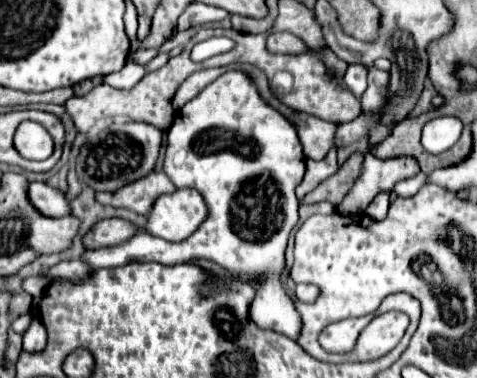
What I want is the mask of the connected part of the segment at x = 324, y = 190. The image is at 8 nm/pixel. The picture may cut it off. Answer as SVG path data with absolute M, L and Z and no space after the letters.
M353 154L337 174L333 174L325 182L321 182L313 192L309 192L301 200L301 204L315 204L315 202L321 202L321 200L329 200L329 202L339 206L341 200L345 198L345 194L351 190L351 186L359 178L361 168L363 168L361 154Z

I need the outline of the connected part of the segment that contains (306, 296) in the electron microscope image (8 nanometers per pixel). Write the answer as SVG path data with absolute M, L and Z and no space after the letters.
M297 284L295 296L297 296L301 302L313 302L313 300L317 298L317 288L315 288L315 286L307 286L307 284Z

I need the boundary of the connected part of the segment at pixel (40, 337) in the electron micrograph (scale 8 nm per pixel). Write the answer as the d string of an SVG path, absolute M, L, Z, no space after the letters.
M33 316L31 326L25 332L25 336L23 336L23 350L27 350L27 352L39 352L39 350L43 350L45 344L47 344L45 326L43 326L41 318L35 318Z

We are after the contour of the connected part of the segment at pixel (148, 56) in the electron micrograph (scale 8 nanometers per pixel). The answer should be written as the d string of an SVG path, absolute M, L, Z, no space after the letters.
M152 48L149 50L139 50L134 52L131 57L132 60L137 63L140 64L142 66L146 66L146 64L152 59L154 58L158 53L158 49L157 48Z

